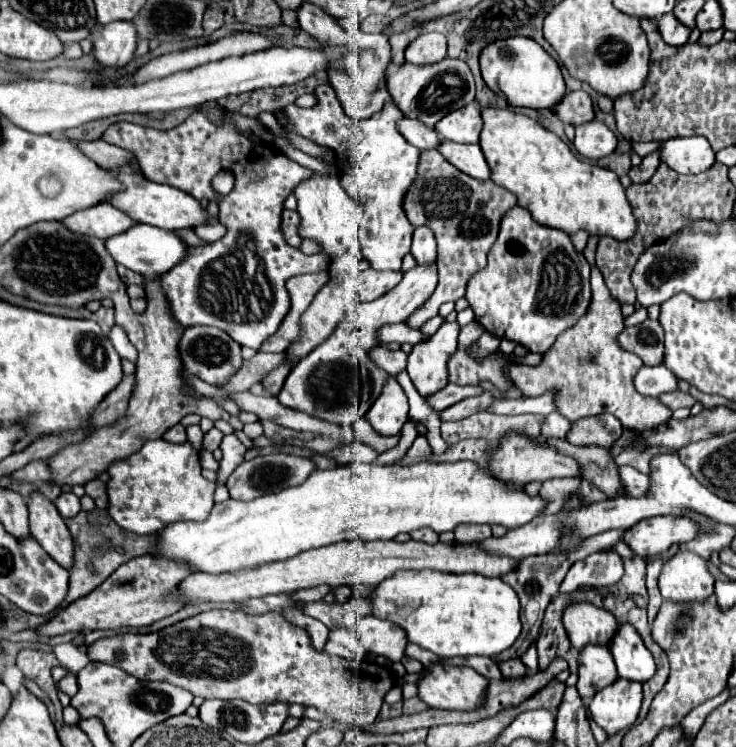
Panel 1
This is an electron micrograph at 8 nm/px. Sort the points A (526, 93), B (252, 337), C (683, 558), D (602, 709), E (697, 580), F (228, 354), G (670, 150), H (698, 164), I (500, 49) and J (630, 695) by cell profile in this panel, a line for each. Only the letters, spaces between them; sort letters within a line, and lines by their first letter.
A I
B
C E
D J
F
G H

